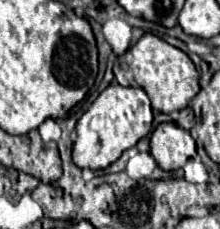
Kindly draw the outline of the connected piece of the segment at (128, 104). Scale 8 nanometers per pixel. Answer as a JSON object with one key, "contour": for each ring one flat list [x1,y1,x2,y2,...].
{"contour":[[110,84,76,124,78,136,72,148,74,164,78,168,104,170,108,164,116,162,124,150,132,148,140,138,150,134,152,118,150,100,142,88,124,88,120,84]]}

